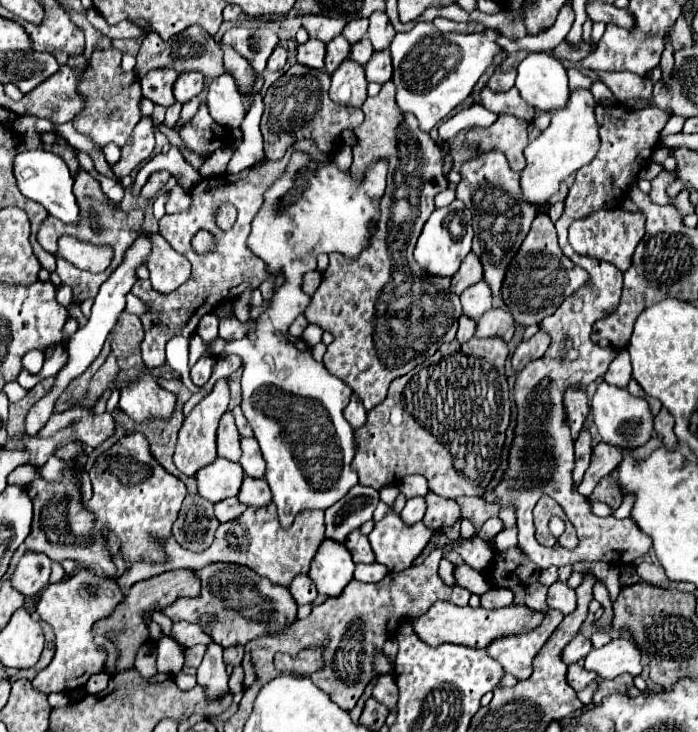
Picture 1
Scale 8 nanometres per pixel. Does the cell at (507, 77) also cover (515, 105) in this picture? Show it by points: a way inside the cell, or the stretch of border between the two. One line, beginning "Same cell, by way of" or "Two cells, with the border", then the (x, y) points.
Two cells, with the border (487, 88), (493, 89), (493, 91), (497, 92), (506, 92), (510, 91), (510, 89), (513, 89), (515, 86)

